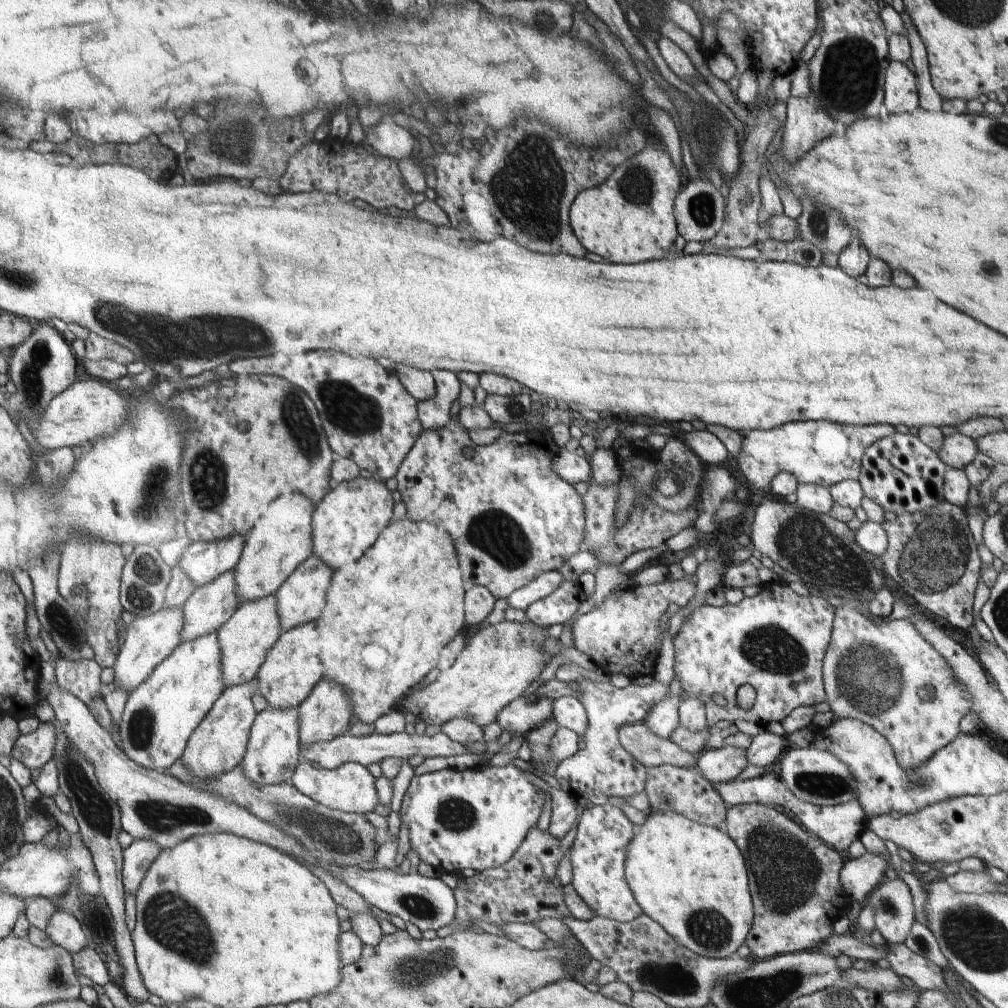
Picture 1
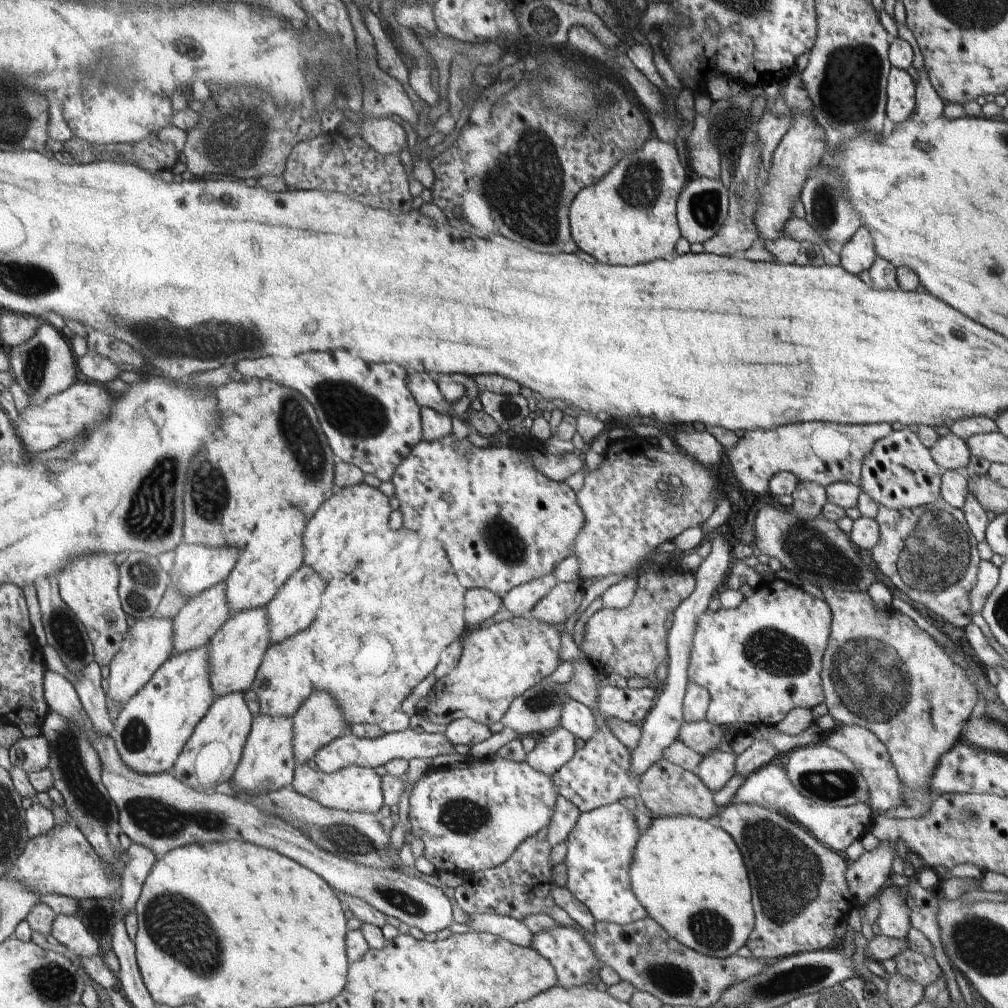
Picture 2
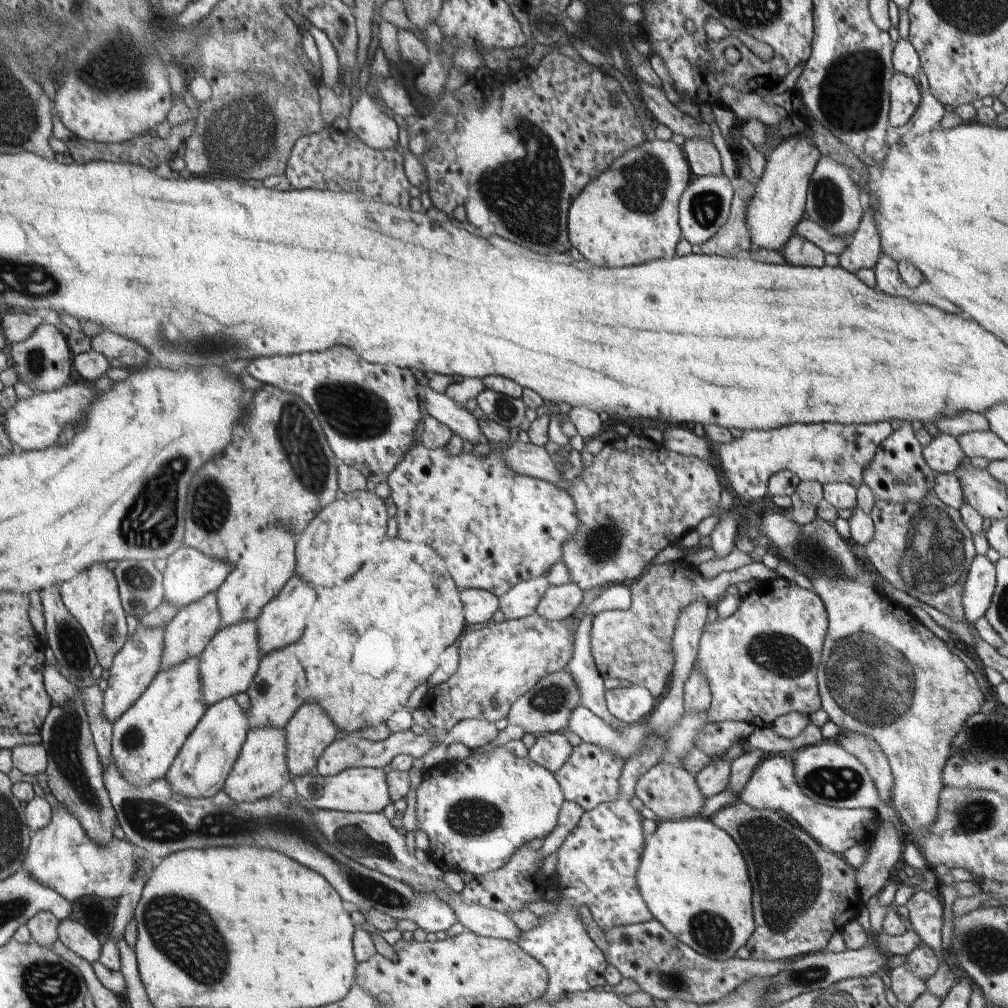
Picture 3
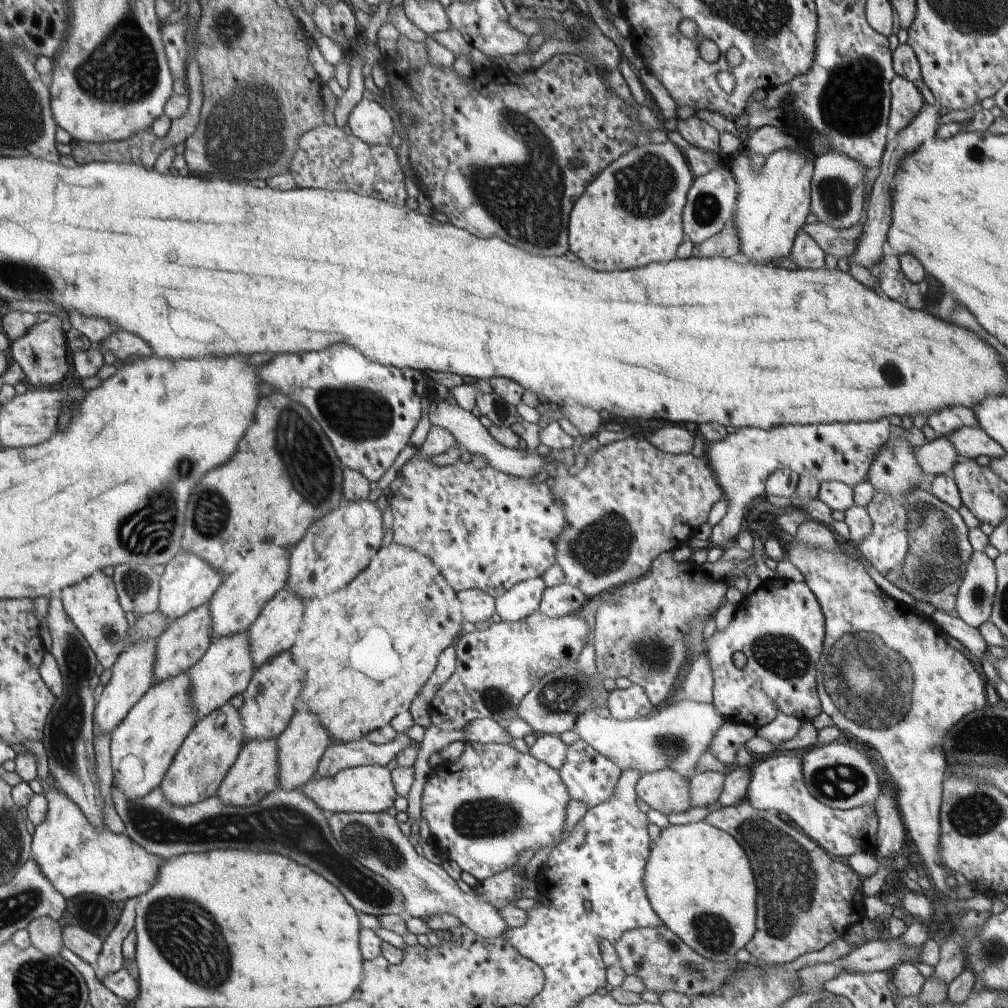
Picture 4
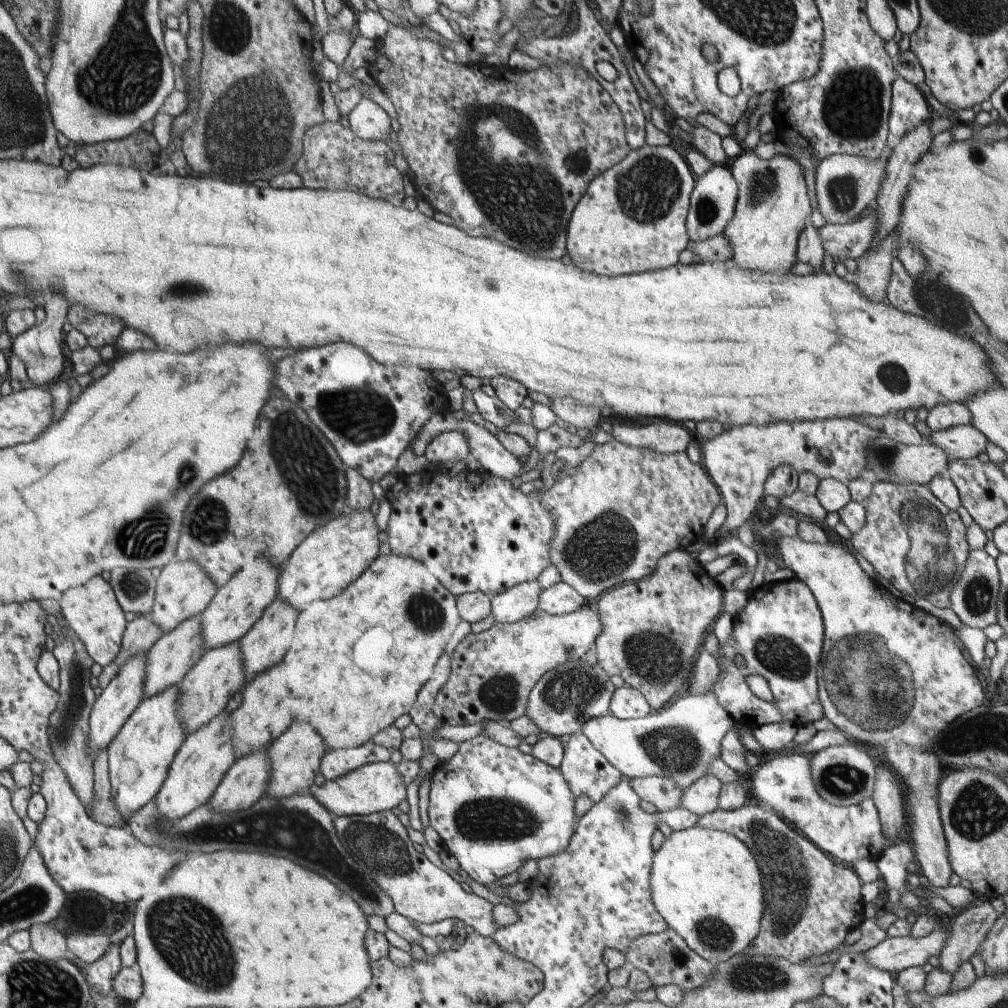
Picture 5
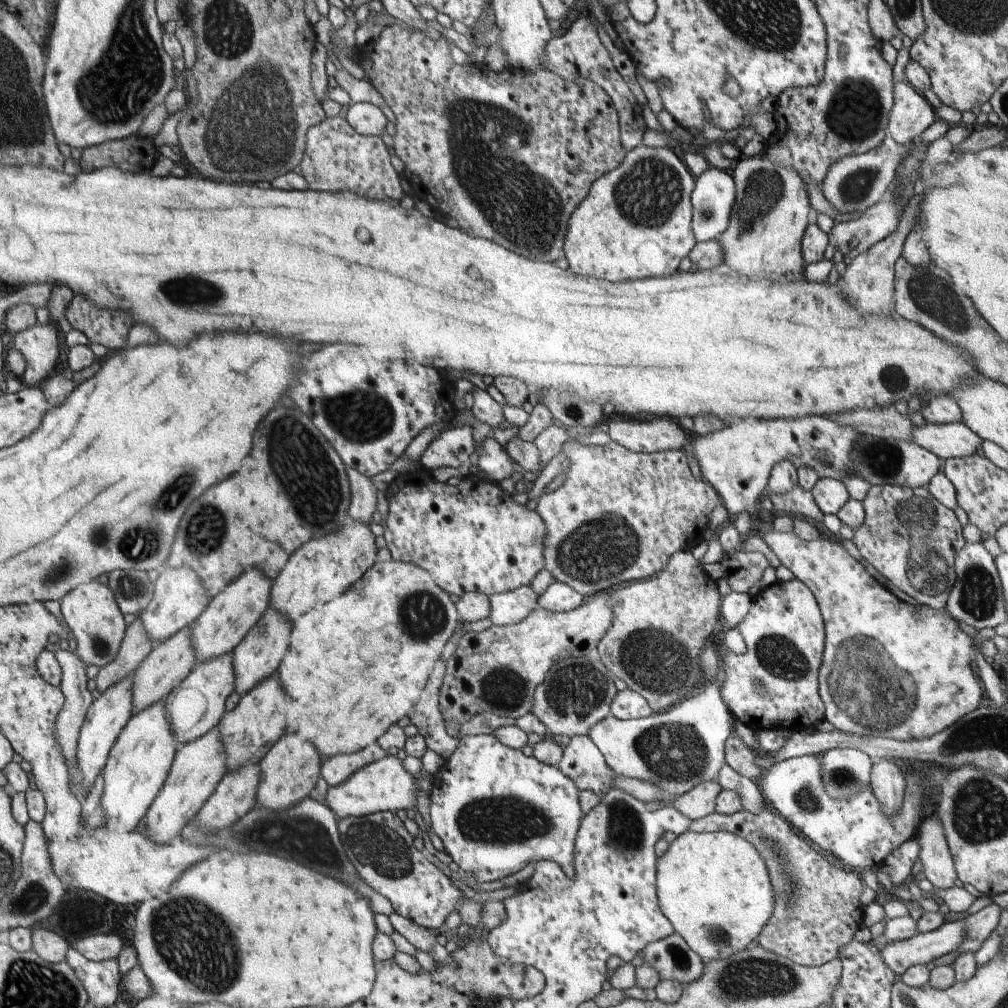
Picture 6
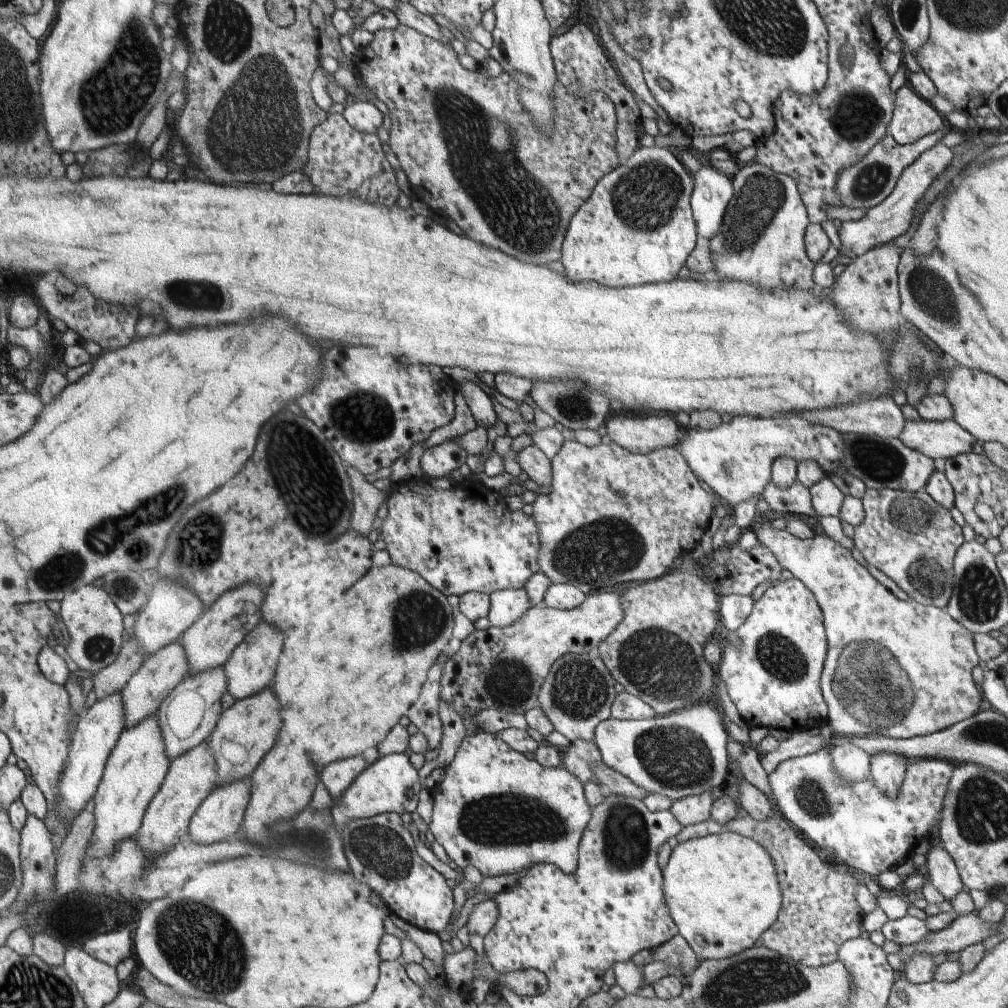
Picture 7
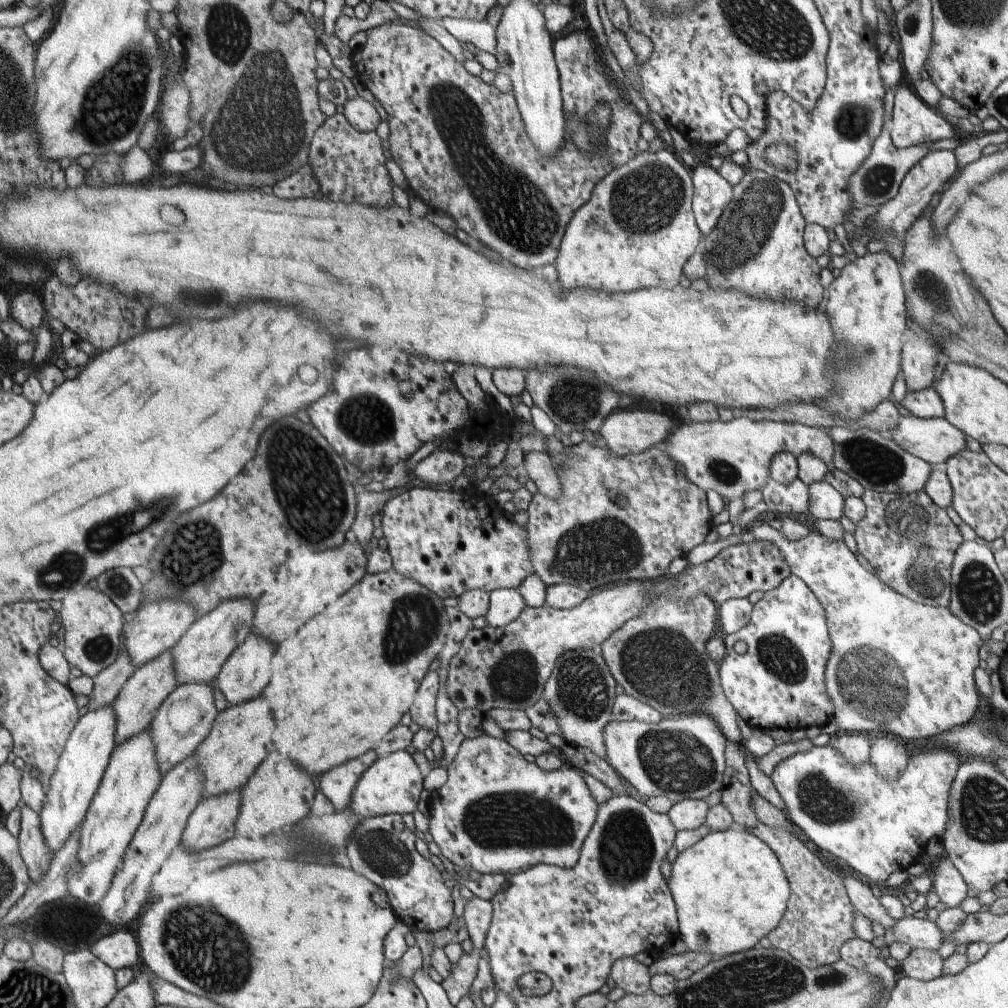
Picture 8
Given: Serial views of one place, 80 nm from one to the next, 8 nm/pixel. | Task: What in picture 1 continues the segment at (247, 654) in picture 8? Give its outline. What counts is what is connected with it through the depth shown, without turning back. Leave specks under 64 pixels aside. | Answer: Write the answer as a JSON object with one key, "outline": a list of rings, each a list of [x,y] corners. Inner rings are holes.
{"outline":[[[310,555],[296,571],[285,580],[280,590],[275,592],[278,599],[278,612],[281,619],[282,632],[291,628],[300,627],[301,624],[310,623],[316,618],[320,618],[326,604],[326,590],[332,578],[332,567],[326,564],[318,555]]]}

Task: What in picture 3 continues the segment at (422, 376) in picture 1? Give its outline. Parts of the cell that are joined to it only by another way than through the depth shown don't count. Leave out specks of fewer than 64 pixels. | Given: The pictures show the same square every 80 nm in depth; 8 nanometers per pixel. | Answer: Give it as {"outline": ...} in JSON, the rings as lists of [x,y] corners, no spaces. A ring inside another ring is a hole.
{"outline":[[[427,380],[422,385],[422,402],[426,405],[426,410],[438,422],[453,429],[454,434],[460,436],[463,441],[470,441],[474,445],[478,443],[488,443],[480,430],[476,417],[460,404],[450,399],[446,393],[434,391]]]}

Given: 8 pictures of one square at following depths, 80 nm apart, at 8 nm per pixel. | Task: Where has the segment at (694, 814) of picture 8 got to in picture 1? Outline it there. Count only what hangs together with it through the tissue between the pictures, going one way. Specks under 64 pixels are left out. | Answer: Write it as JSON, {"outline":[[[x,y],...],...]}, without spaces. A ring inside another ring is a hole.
{"outline":[[[724,745],[718,749],[707,749],[698,755],[698,768],[712,784],[736,779],[748,766],[747,749]]]}

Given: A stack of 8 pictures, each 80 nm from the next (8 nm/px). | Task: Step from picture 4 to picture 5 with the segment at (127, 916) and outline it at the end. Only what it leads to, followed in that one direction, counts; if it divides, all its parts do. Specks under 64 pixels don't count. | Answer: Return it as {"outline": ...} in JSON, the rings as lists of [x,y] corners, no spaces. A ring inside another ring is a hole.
{"outline":[[[133,912],[128,915],[128,922],[124,926],[120,926],[120,934],[118,930],[110,936],[112,946],[102,955],[100,959],[93,963],[84,963],[74,957],[74,964],[84,972],[86,979],[89,980],[90,986],[94,987],[99,993],[112,993],[112,981],[123,967],[119,948],[121,942],[128,936],[133,934]]]}

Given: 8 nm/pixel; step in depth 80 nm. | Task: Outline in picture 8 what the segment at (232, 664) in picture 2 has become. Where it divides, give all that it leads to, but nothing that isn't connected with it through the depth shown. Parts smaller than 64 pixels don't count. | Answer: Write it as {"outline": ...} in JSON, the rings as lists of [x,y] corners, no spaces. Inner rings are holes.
{"outline":[[[216,679],[210,683],[184,683],[178,684],[176,690],[161,704],[156,718],[152,720],[150,732],[155,740],[159,769],[162,777],[168,774],[172,767],[176,767],[184,759],[188,759],[195,750],[209,736],[219,711],[214,705],[213,688]]]}

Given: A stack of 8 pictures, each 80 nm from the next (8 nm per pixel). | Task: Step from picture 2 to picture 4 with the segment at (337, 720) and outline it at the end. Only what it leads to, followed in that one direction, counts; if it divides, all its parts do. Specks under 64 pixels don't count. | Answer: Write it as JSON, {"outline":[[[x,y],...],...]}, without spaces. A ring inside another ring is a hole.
{"outline":[[[310,711],[296,712],[289,722],[289,726],[281,732],[277,738],[279,746],[279,786],[284,790],[300,789],[301,786],[310,778],[318,768],[322,755],[328,748],[328,729],[323,725],[317,716]]]}

